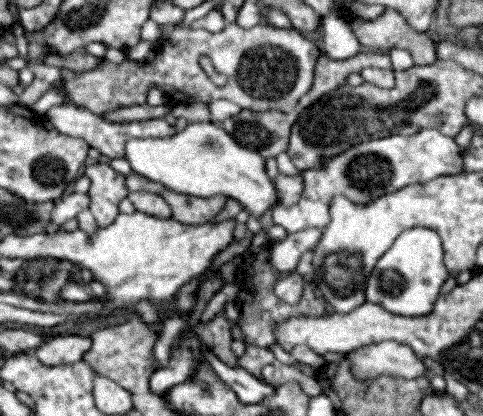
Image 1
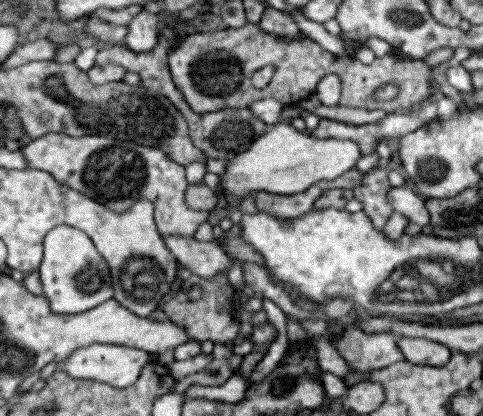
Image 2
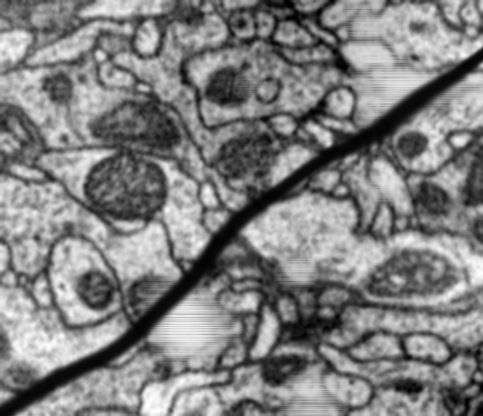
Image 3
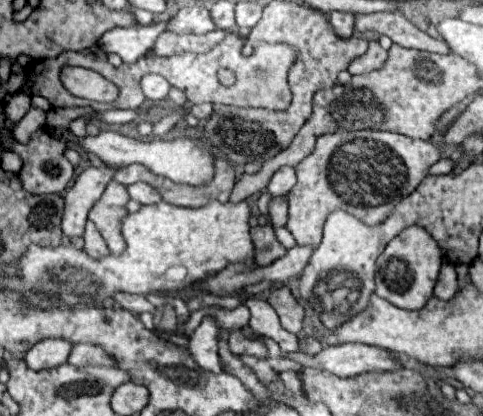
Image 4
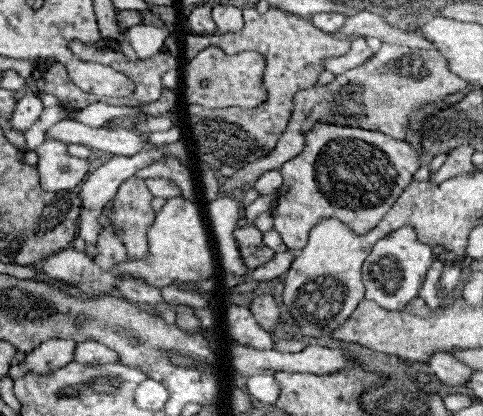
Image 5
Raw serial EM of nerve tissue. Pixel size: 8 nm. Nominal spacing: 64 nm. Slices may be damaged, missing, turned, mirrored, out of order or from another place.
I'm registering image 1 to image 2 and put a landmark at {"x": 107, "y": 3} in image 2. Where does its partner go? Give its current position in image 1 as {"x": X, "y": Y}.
{"x": 375, "y": 3}

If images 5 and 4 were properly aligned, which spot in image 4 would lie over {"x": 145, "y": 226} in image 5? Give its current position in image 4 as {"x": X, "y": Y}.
{"x": 127, "y": 229}

